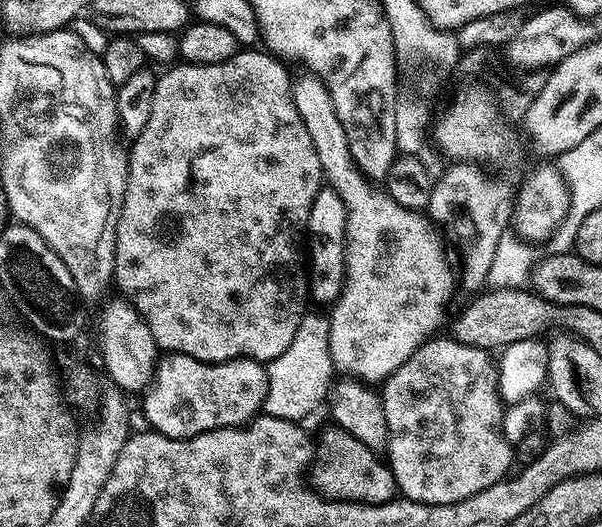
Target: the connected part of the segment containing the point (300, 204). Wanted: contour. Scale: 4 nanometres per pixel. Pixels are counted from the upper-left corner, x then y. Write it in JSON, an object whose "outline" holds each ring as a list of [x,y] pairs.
{"outline":[[[242,48],[237,54],[233,54],[228,60],[224,60],[220,64],[208,64],[207,66],[197,66],[191,62],[179,61],[177,64],[171,65],[169,68],[163,69],[157,75],[154,84],[154,95],[152,96],[152,112],[148,116],[148,124],[144,124],[144,128],[133,139],[131,150],[128,150],[128,180],[126,181],[126,191],[124,192],[124,200],[122,207],[118,213],[118,223],[116,224],[116,232],[114,233],[114,277],[113,285],[119,286],[121,297],[130,302],[134,306],[136,312],[147,322],[148,328],[151,329],[152,336],[158,345],[159,351],[169,352],[171,354],[183,354],[184,356],[192,356],[201,362],[227,362],[233,358],[255,358],[256,361],[267,364],[274,358],[280,356],[288,344],[292,344],[292,336],[296,336],[296,328],[300,328],[300,320],[302,315],[307,313],[308,306],[308,266],[304,261],[304,235],[307,233],[306,221],[312,212],[312,200],[316,200],[319,190],[324,186],[324,175],[320,168],[320,156],[316,156],[316,148],[312,145],[312,136],[308,136],[308,128],[304,128],[304,120],[300,120],[300,112],[296,112],[296,104],[292,100],[292,74],[286,71],[287,63],[279,60],[275,55],[265,52],[260,48]]]}

